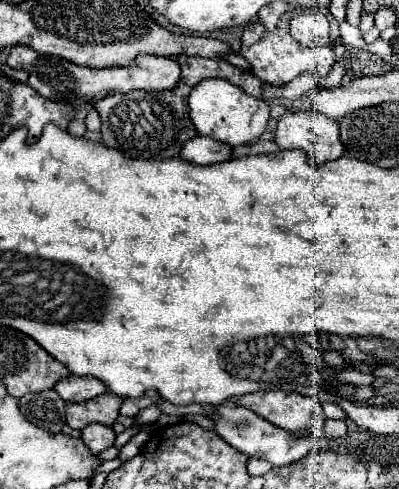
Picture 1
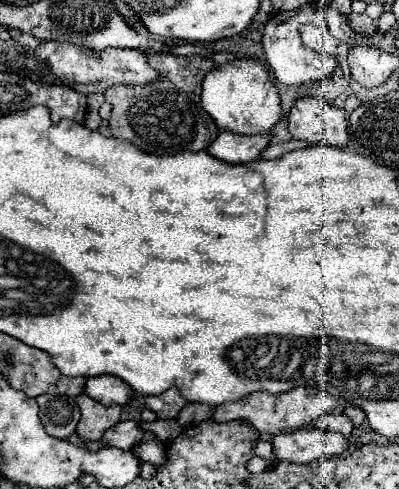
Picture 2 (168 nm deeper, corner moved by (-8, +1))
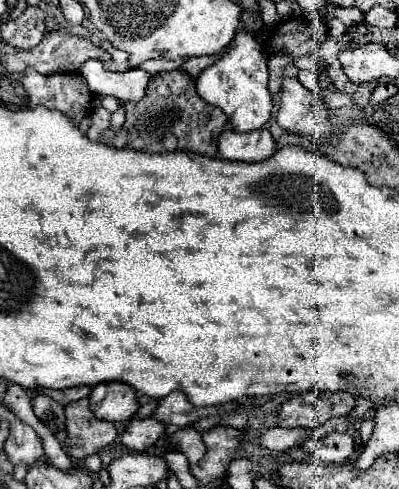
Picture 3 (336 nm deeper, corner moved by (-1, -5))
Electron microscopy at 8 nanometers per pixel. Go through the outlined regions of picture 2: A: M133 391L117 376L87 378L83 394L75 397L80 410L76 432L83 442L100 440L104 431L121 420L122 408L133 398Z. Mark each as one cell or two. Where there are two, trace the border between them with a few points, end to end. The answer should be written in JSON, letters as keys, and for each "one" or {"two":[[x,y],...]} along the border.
{"A":{"two":[[83,394],[85,393],[101,403],[118,403],[122,407]]}}

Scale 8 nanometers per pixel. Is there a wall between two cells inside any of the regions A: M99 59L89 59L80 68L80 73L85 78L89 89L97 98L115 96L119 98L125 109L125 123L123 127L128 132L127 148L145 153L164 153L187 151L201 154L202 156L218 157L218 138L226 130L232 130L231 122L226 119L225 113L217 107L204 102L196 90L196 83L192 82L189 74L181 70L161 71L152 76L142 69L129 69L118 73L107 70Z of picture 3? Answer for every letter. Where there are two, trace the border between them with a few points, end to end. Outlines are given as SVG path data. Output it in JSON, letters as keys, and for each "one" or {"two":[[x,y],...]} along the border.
{"A":{"two":[[153,76],[146,87],[145,94],[140,99],[134,101],[123,100],[121,102]]}}

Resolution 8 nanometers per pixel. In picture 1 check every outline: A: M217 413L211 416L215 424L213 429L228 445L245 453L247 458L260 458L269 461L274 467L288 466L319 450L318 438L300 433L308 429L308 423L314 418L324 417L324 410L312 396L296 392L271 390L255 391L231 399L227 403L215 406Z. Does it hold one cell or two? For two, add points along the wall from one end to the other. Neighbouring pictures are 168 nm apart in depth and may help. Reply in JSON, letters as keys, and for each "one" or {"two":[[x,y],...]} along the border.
{"A":{"two":[[235,399],[234,402],[236,404],[248,408],[276,427],[288,430],[293,434]]}}

